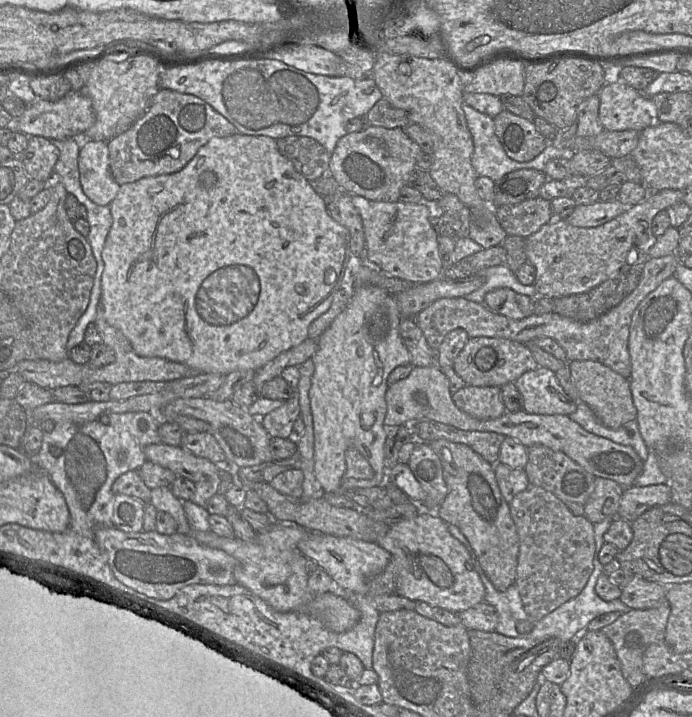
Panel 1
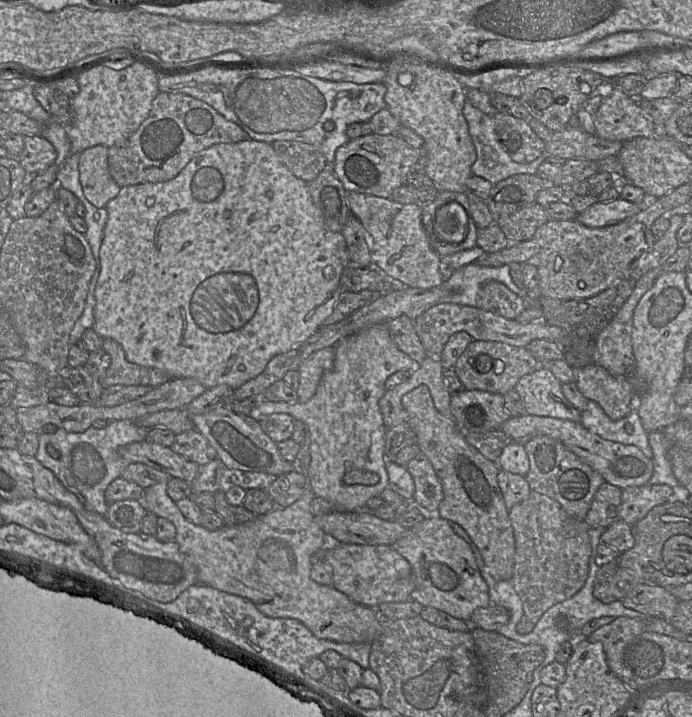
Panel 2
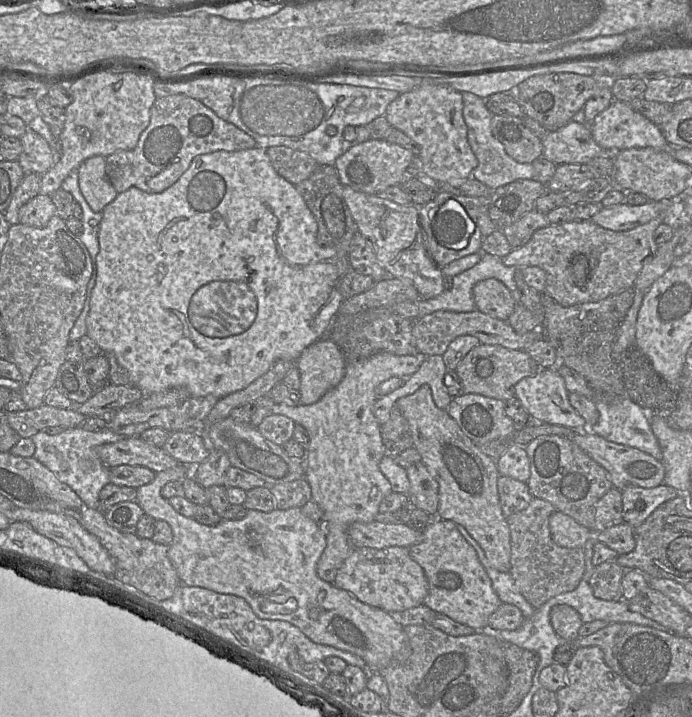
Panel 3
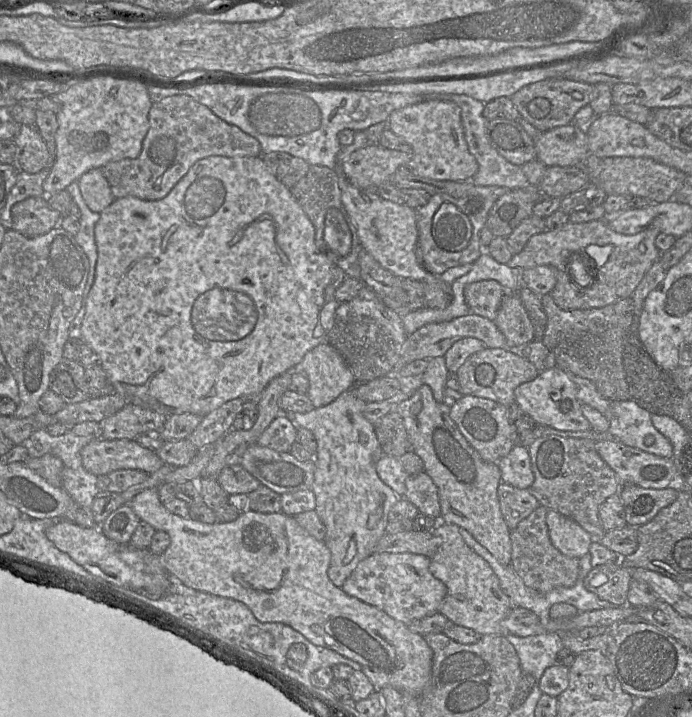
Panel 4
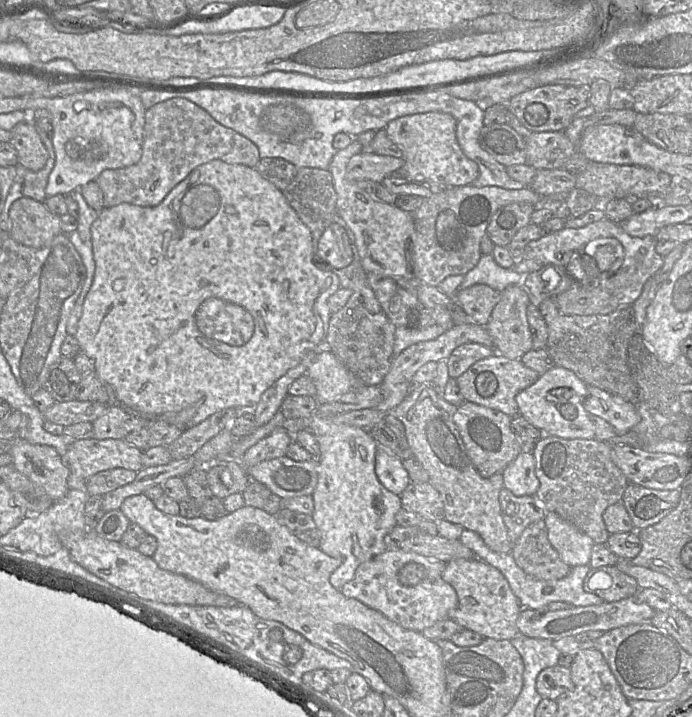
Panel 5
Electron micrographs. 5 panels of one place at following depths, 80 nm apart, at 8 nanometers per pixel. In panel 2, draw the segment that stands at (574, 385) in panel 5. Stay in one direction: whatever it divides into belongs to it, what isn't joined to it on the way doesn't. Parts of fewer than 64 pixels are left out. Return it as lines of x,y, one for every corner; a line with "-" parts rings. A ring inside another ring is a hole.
539,367
523,376
514,389
522,399
526,414
580,422
581,411
565,398
562,383
546,368

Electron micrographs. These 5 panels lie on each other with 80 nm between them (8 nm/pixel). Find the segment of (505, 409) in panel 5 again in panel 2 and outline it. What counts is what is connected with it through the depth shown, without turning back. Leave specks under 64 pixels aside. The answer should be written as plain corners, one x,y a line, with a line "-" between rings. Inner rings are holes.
473,340
461,354
453,368
464,385
465,390
481,390
505,395
514,389
525,375
533,373
540,362
526,347
515,347
497,341

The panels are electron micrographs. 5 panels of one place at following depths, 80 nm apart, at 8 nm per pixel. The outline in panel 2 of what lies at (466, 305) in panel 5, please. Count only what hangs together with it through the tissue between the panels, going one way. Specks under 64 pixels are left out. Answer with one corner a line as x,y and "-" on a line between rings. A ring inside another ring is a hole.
490,280
484,283
479,291
478,307
516,320
525,309
525,300
503,283

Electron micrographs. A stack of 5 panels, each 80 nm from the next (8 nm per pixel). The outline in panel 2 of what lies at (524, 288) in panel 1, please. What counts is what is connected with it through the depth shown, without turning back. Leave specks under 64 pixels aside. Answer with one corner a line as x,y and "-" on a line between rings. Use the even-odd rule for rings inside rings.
472,263
455,270
450,279
443,282
443,297
439,303
478,307
479,291
490,280
503,283
523,298
528,293
513,281
509,265
489,267

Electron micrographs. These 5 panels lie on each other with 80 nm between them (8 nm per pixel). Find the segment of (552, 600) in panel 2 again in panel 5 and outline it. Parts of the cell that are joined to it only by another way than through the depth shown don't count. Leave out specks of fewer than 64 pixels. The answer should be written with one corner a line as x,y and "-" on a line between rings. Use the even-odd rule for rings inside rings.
544,519
529,525
513,544
511,553
517,565
540,580
558,580
571,570
548,539

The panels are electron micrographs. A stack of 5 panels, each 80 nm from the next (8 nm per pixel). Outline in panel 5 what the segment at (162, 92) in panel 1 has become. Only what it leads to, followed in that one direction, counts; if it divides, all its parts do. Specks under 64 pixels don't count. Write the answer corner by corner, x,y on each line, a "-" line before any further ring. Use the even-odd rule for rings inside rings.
175,97
146,110
143,150
139,162
124,168
106,169
95,181
103,193
104,208
121,203
153,207
160,204
195,168
215,159
256,168
261,157
252,141
221,125
193,102

